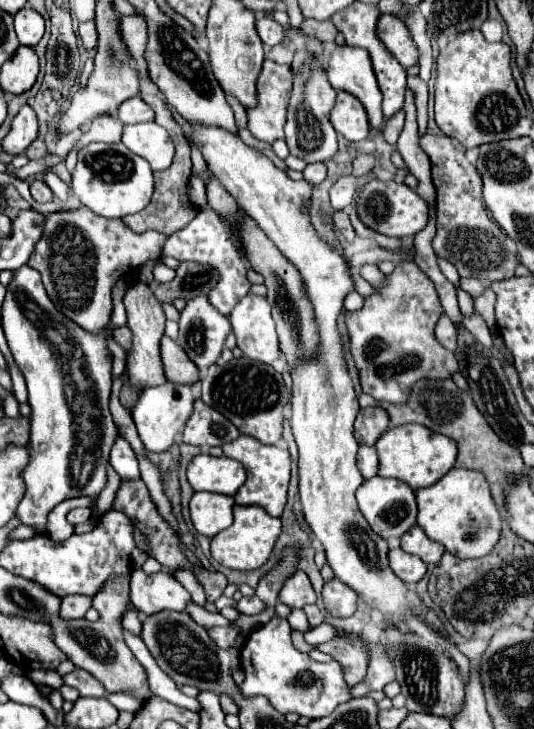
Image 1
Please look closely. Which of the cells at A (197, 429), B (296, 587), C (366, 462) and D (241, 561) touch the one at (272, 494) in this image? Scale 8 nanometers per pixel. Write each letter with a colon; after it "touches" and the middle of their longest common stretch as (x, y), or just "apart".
A: touches (231, 441)
B: apart
C: apart
D: touches (261, 508)

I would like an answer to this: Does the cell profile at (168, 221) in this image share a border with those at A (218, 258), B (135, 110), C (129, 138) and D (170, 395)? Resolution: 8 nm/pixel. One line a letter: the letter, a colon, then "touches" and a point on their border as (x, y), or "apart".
A: touches (186, 224)
B: touches (148, 105)
C: touches (173, 144)
D: apart

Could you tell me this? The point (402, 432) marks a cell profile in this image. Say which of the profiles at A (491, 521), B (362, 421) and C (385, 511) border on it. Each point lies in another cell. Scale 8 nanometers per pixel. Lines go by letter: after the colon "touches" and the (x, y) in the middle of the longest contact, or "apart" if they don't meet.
A: touches (436, 480)
B: touches (381, 435)
C: touches (399, 480)

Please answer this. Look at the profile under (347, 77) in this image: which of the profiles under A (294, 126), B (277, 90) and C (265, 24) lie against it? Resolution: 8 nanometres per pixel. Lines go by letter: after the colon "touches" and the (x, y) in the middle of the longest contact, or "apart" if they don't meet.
A: touches (329, 80)
B: apart
C: apart

